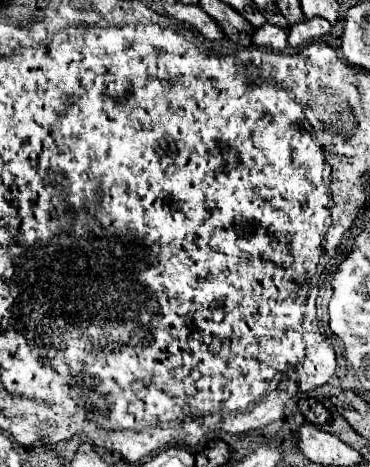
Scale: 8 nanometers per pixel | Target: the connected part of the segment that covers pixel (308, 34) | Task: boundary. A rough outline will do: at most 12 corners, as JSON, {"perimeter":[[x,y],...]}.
{"perimeter":[[315,18],[291,26],[293,48],[327,34],[331,24]]}

